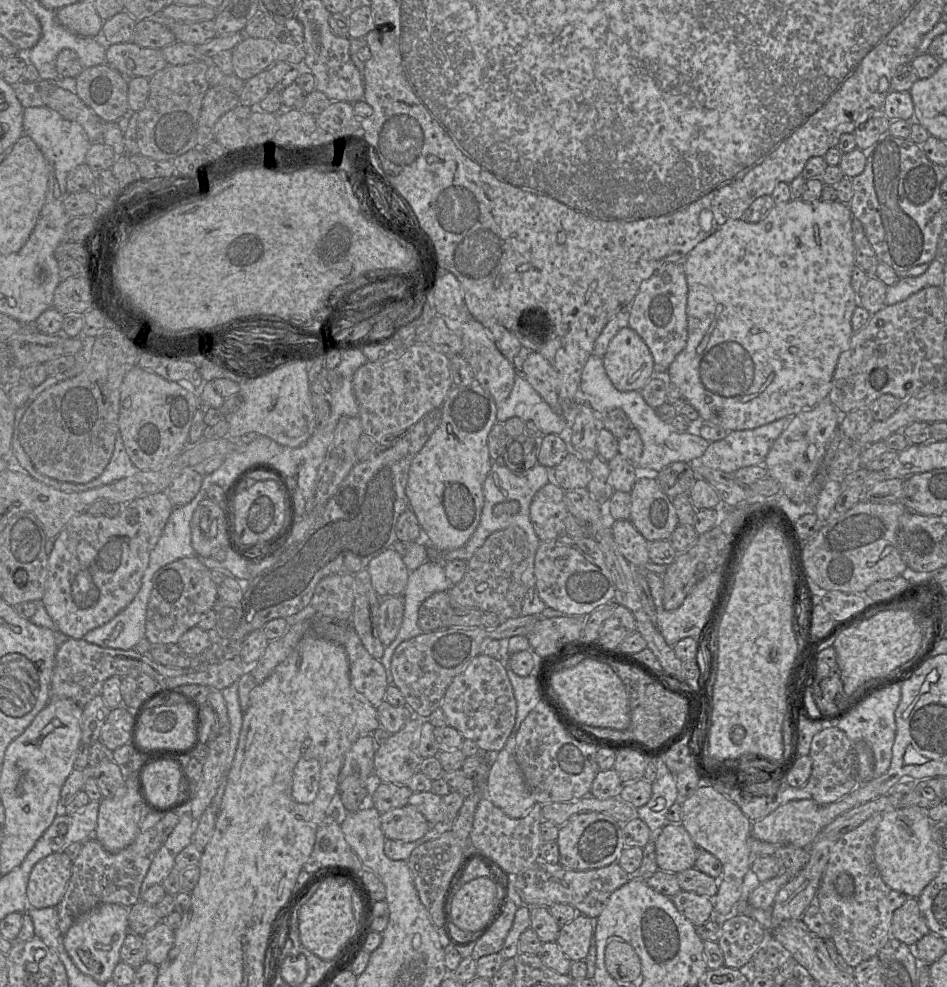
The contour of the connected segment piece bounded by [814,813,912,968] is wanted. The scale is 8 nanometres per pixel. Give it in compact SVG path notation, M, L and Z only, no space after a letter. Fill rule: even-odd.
M883 813L871 816L834 843L814 901L830 929L830 939L845 962L853 968L877 955L891 938L894 911L912 898L887 886L875 865L874 836L882 817ZM842 873L848 873L853 878L854 891L851 895L841 895L835 887Z

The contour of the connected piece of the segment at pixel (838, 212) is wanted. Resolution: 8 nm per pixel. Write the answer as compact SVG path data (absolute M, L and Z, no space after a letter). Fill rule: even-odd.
M789 200L775 204L770 212L755 223L742 219L730 220L700 242L684 262L688 285L687 342L668 368L669 382L677 387L687 402L700 415L704 424L713 424L729 431L754 429L787 416L812 409L829 396L839 356L853 335L851 318L858 306L857 294L851 286L851 272L855 265L852 239L853 214L848 204L836 201Z

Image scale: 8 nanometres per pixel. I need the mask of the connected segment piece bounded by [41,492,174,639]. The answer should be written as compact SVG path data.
M165 492L137 498L114 518L81 513L69 520L54 541L48 556L48 577L42 605L57 628L69 639L81 639L119 614L135 597L148 567L150 554L174 510Z

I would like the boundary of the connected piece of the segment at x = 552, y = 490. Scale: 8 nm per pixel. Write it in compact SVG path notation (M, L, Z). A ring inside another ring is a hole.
M554 481L542 486L530 504L530 521L541 542L549 542L564 534L564 521L569 512L565 491Z

